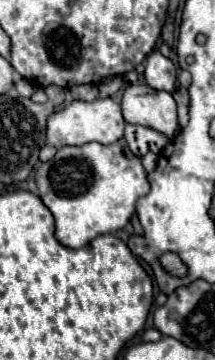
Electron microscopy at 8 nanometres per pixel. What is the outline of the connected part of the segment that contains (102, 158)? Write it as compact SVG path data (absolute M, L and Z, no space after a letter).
M119 140L111 146L103 146L97 142L89 142L83 146L63 146L57 150L53 160L37 168L35 180L41 202L51 210L55 218L55 238L67 248L83 248L99 234L113 234L121 230L135 212L135 202L149 190L147 172L141 166L141 158L131 154L125 140Z

